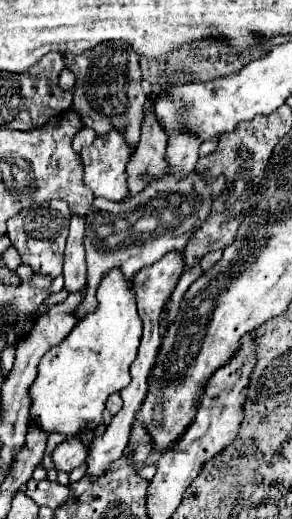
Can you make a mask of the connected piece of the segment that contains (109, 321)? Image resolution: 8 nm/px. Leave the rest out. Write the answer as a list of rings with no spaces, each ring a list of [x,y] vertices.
[[[118,270],[106,274],[98,288],[98,310],[82,318],[74,330],[58,344],[52,346],[38,364],[38,376],[32,382],[28,396],[30,396],[30,420],[44,432],[44,434],[62,434],[62,436],[80,436],[92,434],[94,426],[102,420],[102,410],[106,398],[112,392],[120,392],[130,382],[130,364],[136,358],[136,350],[142,336],[142,322],[136,312],[136,300],[130,288],[130,282],[122,278]]]

